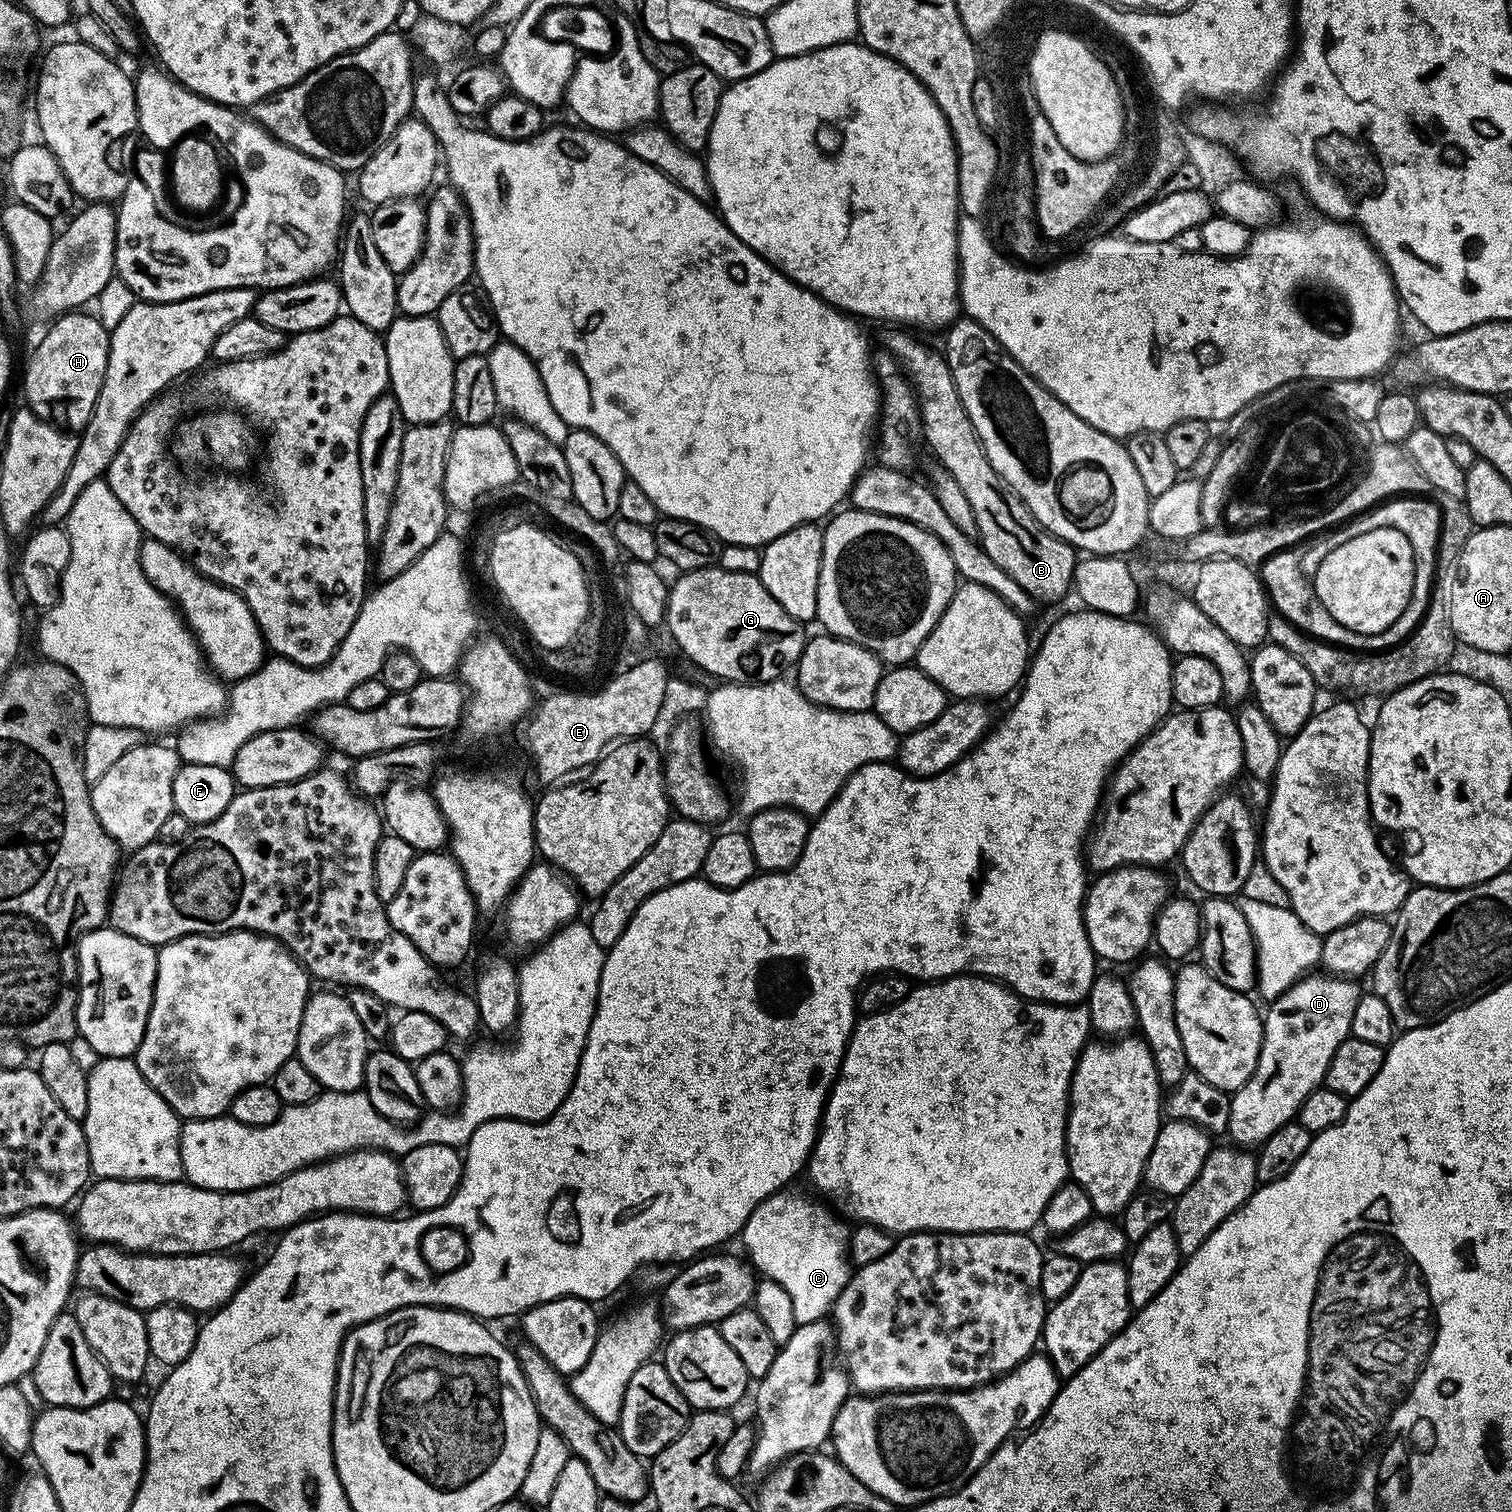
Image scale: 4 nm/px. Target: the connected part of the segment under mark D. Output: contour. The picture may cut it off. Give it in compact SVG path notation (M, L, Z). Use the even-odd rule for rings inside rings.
M1309 974L1290 986L1290 990L1286 990L1277 1000L1267 1005L1268 1013L1263 1013L1264 1037L1260 1043L1256 1068L1252 1071L1251 1078L1231 1093L1227 1135L1232 1136L1233 1145L1259 1146L1266 1138L1270 1138L1270 1134L1274 1134L1274 1130L1278 1130L1283 1124L1293 1123L1304 1099L1323 1085L1328 1063L1334 1058L1334 1050L1338 1050L1338 1046L1342 1046L1342 1042L1351 1037L1354 1006L1358 1006L1362 995L1362 989L1356 985L1359 983L1355 979L1342 976L1316 975Z

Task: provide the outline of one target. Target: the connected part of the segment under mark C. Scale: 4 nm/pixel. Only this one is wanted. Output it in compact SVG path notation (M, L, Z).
M792 1190L767 1196L754 1209L744 1223L742 1239L751 1267L790 1294L797 1324L809 1324L831 1313L832 1304L846 1286L850 1275L849 1233L846 1228L844 1232L845 1221L827 1203L811 1200L804 1192L788 1191Z

